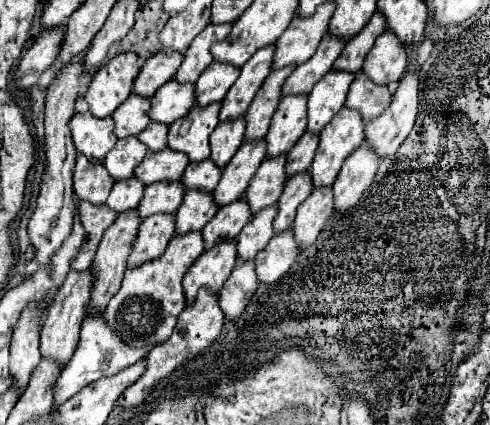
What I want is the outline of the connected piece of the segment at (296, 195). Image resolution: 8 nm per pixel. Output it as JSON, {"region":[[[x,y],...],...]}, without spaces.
{"region":[[[301,172],[299,176],[291,176],[285,184],[285,190],[277,202],[279,206],[279,214],[273,222],[275,232],[283,232],[287,228],[291,228],[293,220],[295,220],[295,212],[297,206],[307,200],[307,196],[311,194],[311,176],[307,176],[307,172]]]}

